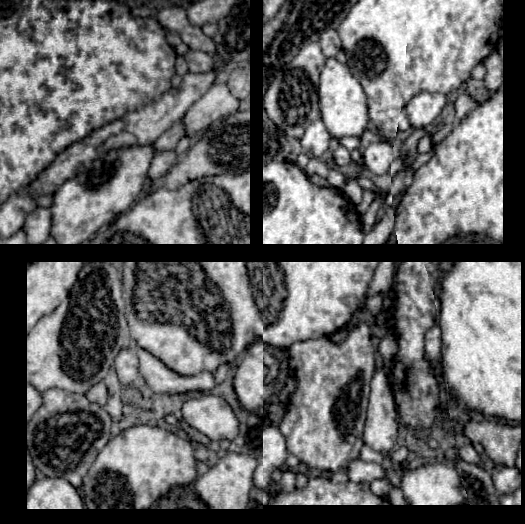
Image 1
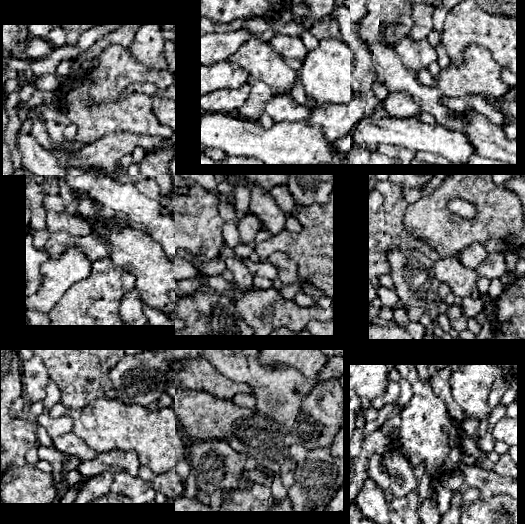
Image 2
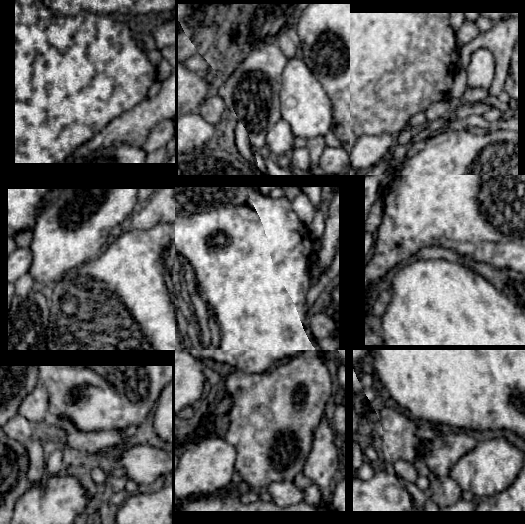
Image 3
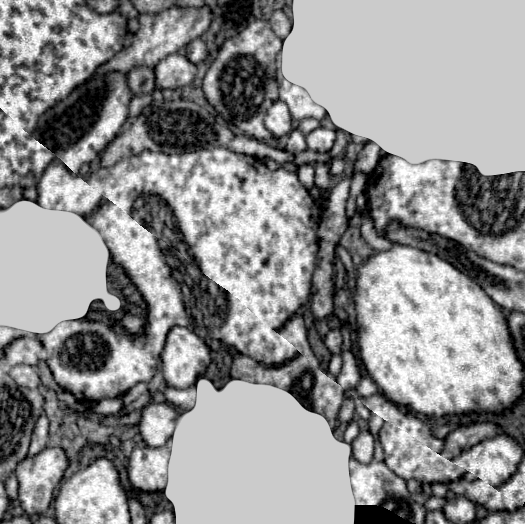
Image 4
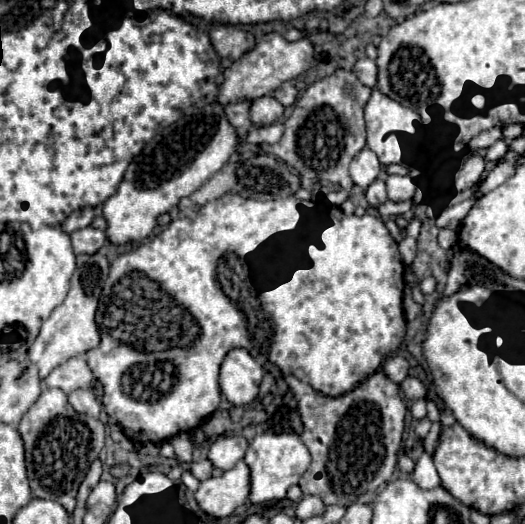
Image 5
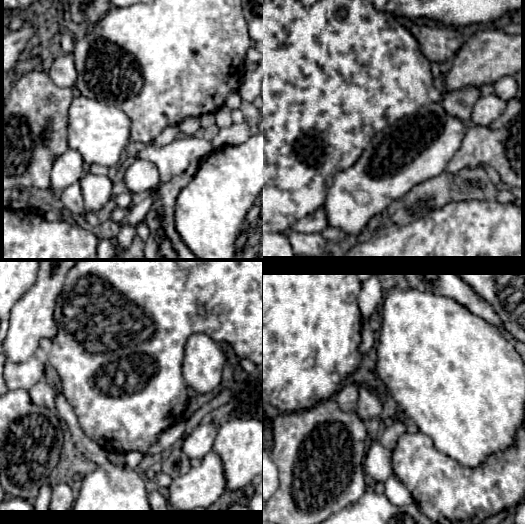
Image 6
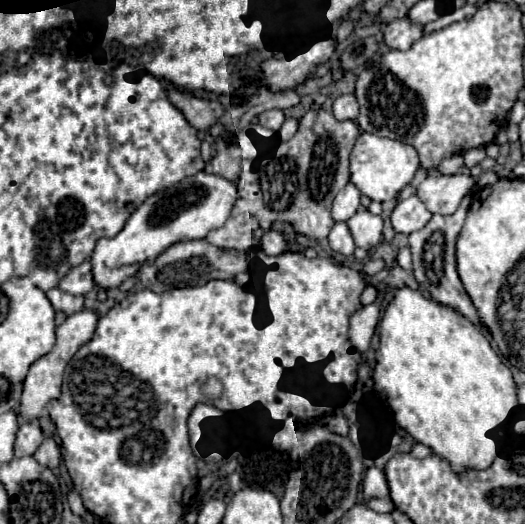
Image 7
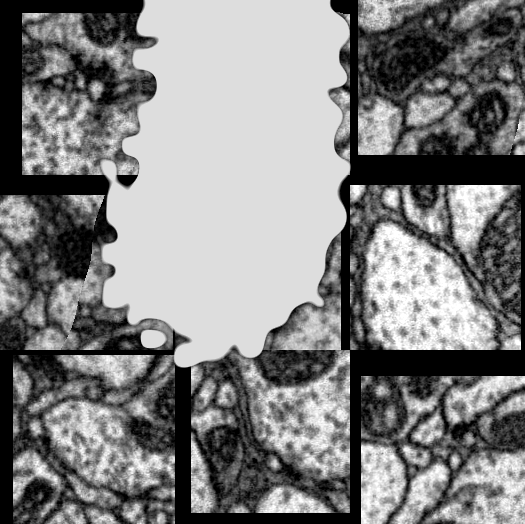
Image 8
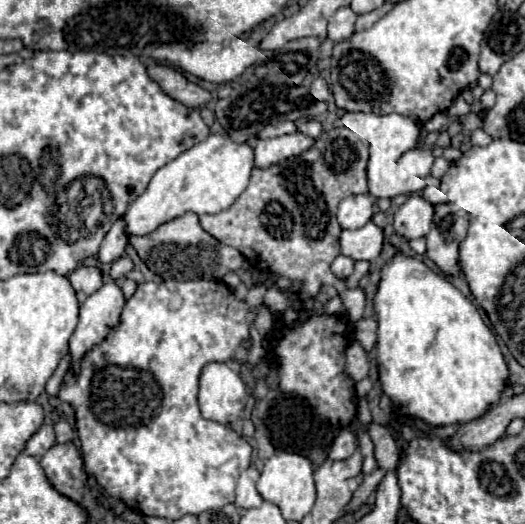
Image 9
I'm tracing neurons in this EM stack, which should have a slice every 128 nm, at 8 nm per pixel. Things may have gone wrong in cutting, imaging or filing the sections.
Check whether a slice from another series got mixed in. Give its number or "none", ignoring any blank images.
2

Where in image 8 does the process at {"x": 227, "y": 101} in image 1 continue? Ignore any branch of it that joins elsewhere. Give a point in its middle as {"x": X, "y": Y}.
{"x": 422, "y": 110}

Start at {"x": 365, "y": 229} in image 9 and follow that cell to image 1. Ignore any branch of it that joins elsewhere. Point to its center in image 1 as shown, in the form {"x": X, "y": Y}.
{"x": 379, "y": 159}

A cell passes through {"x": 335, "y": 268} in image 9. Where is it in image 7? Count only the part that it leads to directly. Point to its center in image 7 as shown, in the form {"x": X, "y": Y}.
{"x": 341, "y": 241}

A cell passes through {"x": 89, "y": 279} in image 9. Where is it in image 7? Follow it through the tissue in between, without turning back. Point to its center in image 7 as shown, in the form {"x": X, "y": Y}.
{"x": 64, "y": 302}

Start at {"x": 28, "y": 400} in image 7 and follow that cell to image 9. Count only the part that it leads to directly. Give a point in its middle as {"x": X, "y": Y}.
{"x": 100, "y": 313}

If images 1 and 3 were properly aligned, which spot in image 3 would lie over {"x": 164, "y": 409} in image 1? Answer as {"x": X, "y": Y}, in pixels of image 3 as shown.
{"x": 79, "y": 452}

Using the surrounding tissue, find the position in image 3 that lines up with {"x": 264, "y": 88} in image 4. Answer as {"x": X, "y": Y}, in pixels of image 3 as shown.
{"x": 271, "y": 105}

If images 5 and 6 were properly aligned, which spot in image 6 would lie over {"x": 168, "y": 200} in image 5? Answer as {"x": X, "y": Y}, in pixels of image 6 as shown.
{"x": 384, "y": 205}

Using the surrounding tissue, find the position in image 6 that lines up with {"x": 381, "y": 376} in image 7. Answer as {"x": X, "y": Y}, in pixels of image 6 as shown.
{"x": 376, "y": 354}

